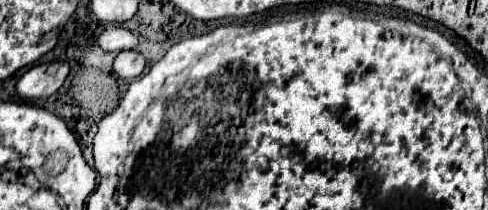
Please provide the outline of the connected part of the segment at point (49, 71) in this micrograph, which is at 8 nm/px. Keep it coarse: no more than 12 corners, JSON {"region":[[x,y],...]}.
{"region":[[70,64],[34,66],[18,80],[24,98],[48,98],[64,84]]}

